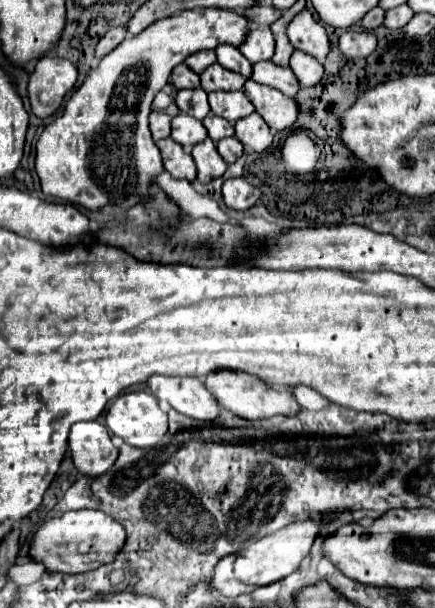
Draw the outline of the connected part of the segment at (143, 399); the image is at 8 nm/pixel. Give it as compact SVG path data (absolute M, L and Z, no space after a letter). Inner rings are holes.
M146 390L120 394L106 414L106 424L114 436L122 438L126 444L136 446L136 448L152 448L168 432L168 416L160 410L158 400Z

